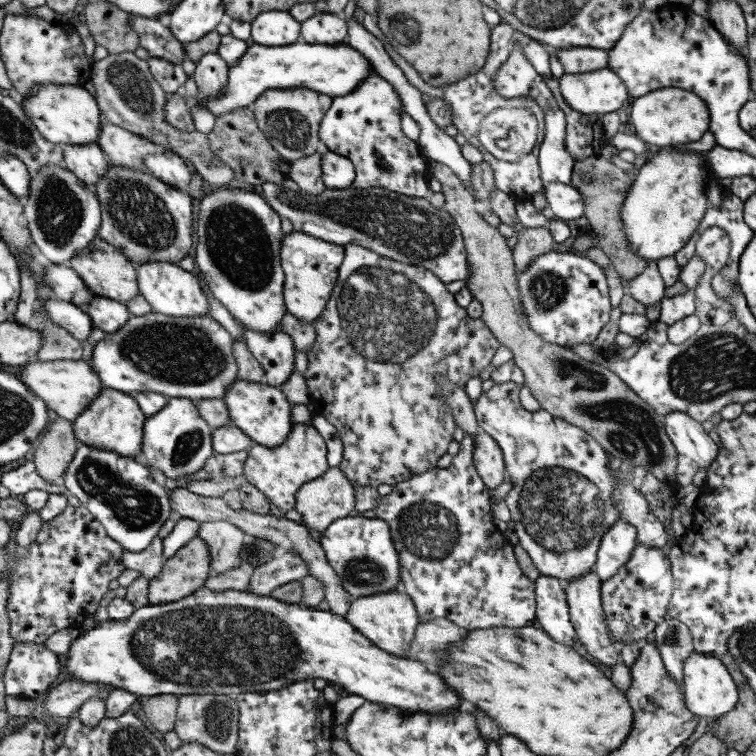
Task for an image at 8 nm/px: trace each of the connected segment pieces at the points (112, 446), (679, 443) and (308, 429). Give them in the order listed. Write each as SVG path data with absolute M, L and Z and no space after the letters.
M101 386L97 398L71 422L71 429L76 440L87 446L140 460L144 418L132 394Z
M667 412L660 422L677 454L675 484L686 489L693 474L715 460L717 445L701 427L700 422L683 412Z
M293 422L287 438L279 446L251 446L247 458L243 460L241 474L245 481L259 490L275 508L285 513L295 508L294 496L299 487L305 482L319 478L328 470L325 453L325 443L313 426Z

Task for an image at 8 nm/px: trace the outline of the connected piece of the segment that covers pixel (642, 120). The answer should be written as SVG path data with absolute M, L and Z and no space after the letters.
M679 88L657 89L635 98L631 104L631 117L626 124L633 124L633 134L647 145L669 147L690 144L709 130L706 105L696 94Z

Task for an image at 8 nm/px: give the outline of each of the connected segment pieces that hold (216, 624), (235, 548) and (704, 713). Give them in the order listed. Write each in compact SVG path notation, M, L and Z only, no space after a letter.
M203 587L196 592L189 594L185 598L181 598L176 602L163 603L162 605L145 605L134 611L122 621L95 621L95 626L90 630L85 630L83 634L79 634L77 638L71 641L69 651L65 656L67 664L65 664L67 672L71 673L71 678L79 679L85 682L94 682L99 685L107 685L115 689L123 689L131 694L145 698L153 695L171 694L225 694L234 696L243 692L267 692L268 690L279 690L287 684L299 682L299 680L313 680L321 678L327 683L339 684L349 695L361 696L365 701L369 701L381 706L401 708L404 711L419 711L425 713L451 713L451 708L457 708L459 698L455 696L455 692L447 690L441 682L441 678L435 676L435 672L429 672L419 661L411 661L409 659L399 659L395 656L383 653L375 646L373 642L361 636L351 624L347 624L342 616L335 615L329 611L324 611L318 608L311 608L307 605L297 603L285 603L270 598L269 595L259 596L250 594L245 591L237 590L221 590L220 592L212 592Z
M223 520L198 524L200 530L197 537L202 538L202 541L208 545L210 570L215 572L215 575L243 566L242 551L248 537L239 528Z
M693 652L685 661L683 666L683 682L681 682L682 698L689 712L697 717L715 721L719 716L733 710L737 702L737 687L733 683L731 675L726 666L719 660L707 654Z

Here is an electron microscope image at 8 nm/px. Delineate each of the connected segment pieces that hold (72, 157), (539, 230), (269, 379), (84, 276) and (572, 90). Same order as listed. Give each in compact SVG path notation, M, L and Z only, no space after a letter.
M97 143L65 144L62 149L65 169L83 185L92 188L107 173L110 162Z
M519 220L513 230L517 240L512 248L512 259L516 274L521 274L537 256L552 251L554 240L545 227L526 228Z
M241 326L241 331L249 353L257 359L264 370L263 382L274 387L281 386L294 370L295 349L291 337L281 331L280 326L271 334L253 332L245 326Z
M99 236L93 238L87 248L75 250L75 254L71 256L67 266L77 272L79 277L81 277L81 281L87 285L89 291L100 297L107 297L123 303L131 300L131 298L135 298L135 294L139 294L135 264L132 264L120 250L107 244Z
M608 67L583 74L564 73L558 87L565 103L580 114L601 116L620 111L628 96L623 82Z

